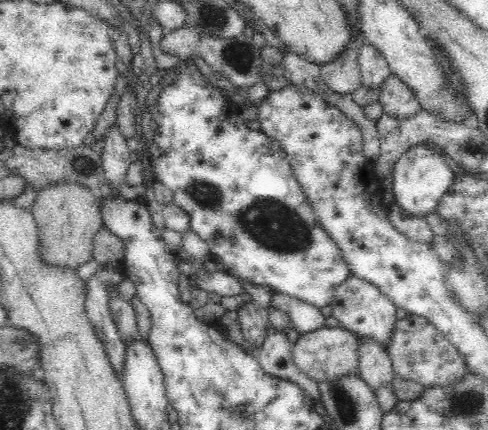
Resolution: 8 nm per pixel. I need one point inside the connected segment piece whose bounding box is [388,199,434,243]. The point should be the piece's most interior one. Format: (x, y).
(415, 227)

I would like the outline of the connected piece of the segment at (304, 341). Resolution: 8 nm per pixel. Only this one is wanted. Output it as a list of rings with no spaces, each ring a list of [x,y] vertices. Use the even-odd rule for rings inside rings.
[[[342,327],[327,328],[298,334],[298,340],[292,345],[291,354],[296,366],[314,381],[336,380],[344,374],[358,374],[357,349],[359,338],[352,331]]]

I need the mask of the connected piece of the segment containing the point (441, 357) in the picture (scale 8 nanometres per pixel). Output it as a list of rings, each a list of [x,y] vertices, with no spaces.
[[[408,314],[403,320],[397,320],[392,331],[392,341],[384,347],[392,364],[395,375],[428,386],[452,384],[456,378],[462,378],[468,370],[466,361],[458,350],[428,320]]]

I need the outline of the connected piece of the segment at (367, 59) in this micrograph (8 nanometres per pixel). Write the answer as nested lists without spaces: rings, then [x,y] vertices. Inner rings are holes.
[[[364,44],[359,50],[359,69],[361,73],[361,85],[366,88],[381,86],[384,80],[391,75],[388,63],[384,55],[371,44]]]

